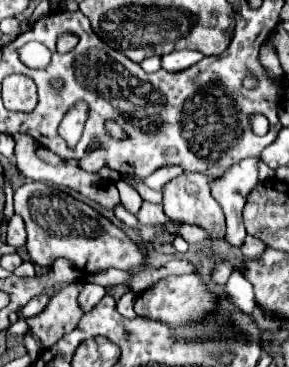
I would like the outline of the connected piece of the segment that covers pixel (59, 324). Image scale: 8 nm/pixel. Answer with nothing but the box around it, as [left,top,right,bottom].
[27,284,83,350]

